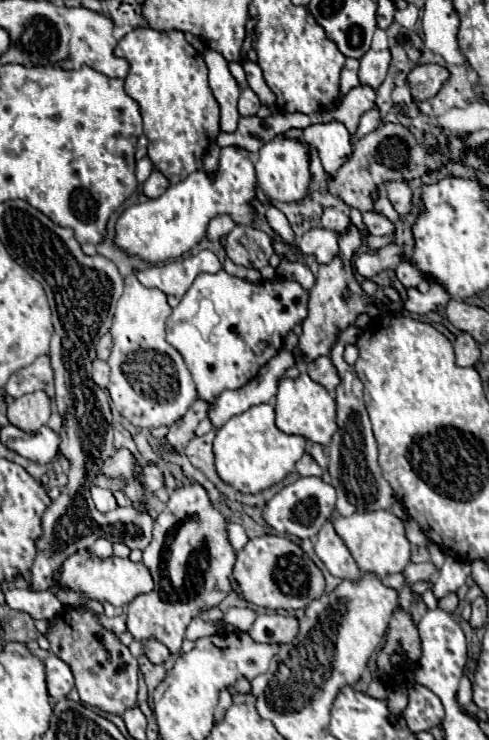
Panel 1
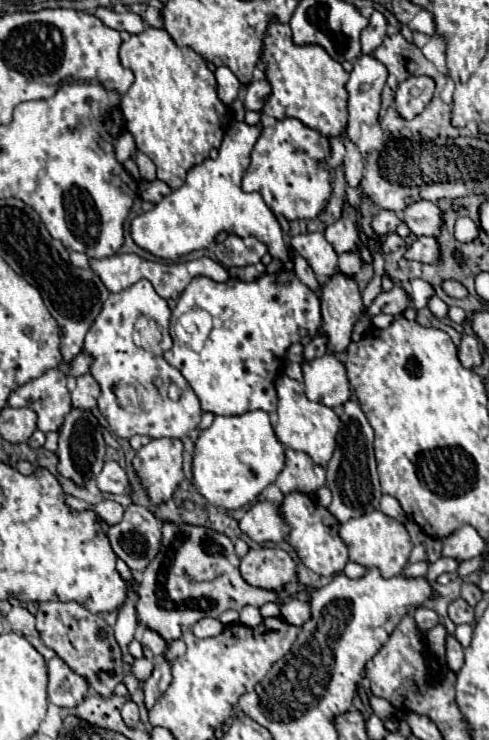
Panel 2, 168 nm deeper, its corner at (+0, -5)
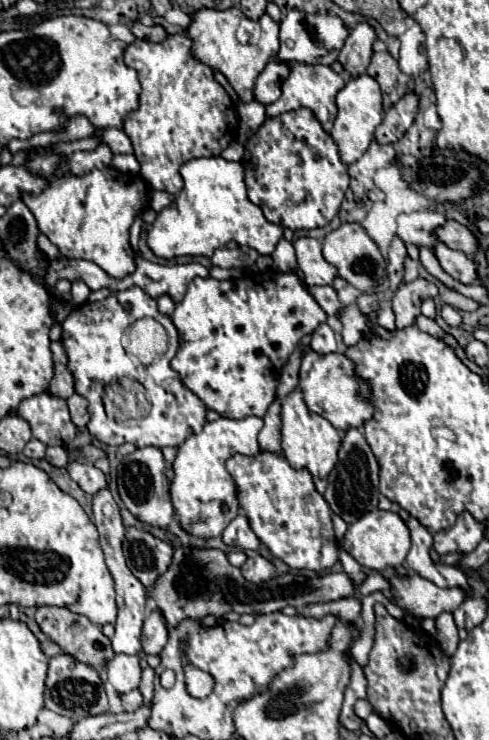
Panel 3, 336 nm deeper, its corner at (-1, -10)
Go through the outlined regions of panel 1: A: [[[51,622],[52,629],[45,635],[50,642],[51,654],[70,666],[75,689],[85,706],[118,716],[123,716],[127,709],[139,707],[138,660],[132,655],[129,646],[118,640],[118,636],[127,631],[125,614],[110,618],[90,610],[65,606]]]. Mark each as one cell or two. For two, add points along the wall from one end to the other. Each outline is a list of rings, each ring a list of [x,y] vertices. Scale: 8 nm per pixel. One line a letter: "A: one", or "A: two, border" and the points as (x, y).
A: two, border (97, 614), (97, 620), (117, 636)

